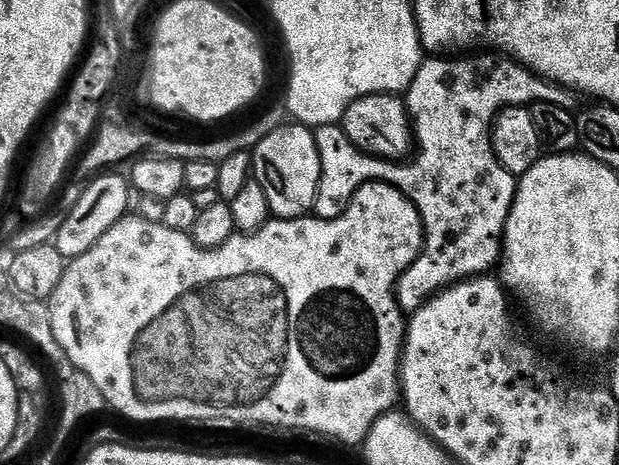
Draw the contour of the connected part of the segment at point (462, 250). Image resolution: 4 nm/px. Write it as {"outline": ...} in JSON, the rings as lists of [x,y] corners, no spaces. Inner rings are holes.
{"outline":[[[484,52],[481,58],[472,58],[476,56],[428,56],[421,61],[418,72],[414,76],[411,86],[406,91],[406,105],[408,108],[408,117],[412,133],[414,135],[415,154],[411,160],[389,160],[386,158],[373,158],[371,154],[365,154],[363,150],[357,150],[356,145],[348,139],[343,125],[334,126],[318,126],[315,127],[316,143],[318,144],[318,160],[320,161],[320,183],[318,184],[318,192],[316,193],[316,205],[314,214],[317,218],[337,218],[344,214],[344,207],[352,201],[356,191],[360,187],[365,186],[367,182],[384,182],[387,186],[392,186],[398,192],[402,192],[416,206],[416,210],[420,214],[420,219],[424,225],[424,249],[420,251],[420,259],[410,267],[406,273],[400,276],[396,281],[396,302],[400,305],[401,311],[411,312],[422,308],[432,299],[435,294],[453,286],[456,282],[462,282],[465,278],[478,278],[489,273],[488,270],[497,265],[502,257],[502,239],[504,236],[504,225],[510,216],[510,208],[512,201],[516,198],[516,187],[518,185],[517,175],[506,172],[506,168],[502,168],[502,164],[496,162],[496,157],[492,151],[492,123],[496,117],[500,115],[501,110],[505,110],[508,106],[528,106],[534,102],[552,102],[558,108],[563,110],[575,111],[577,109],[577,95],[569,90],[566,86],[557,86],[547,82],[545,78],[535,74],[532,70],[528,70],[522,63],[516,61],[511,56],[497,56],[492,52]]]}

